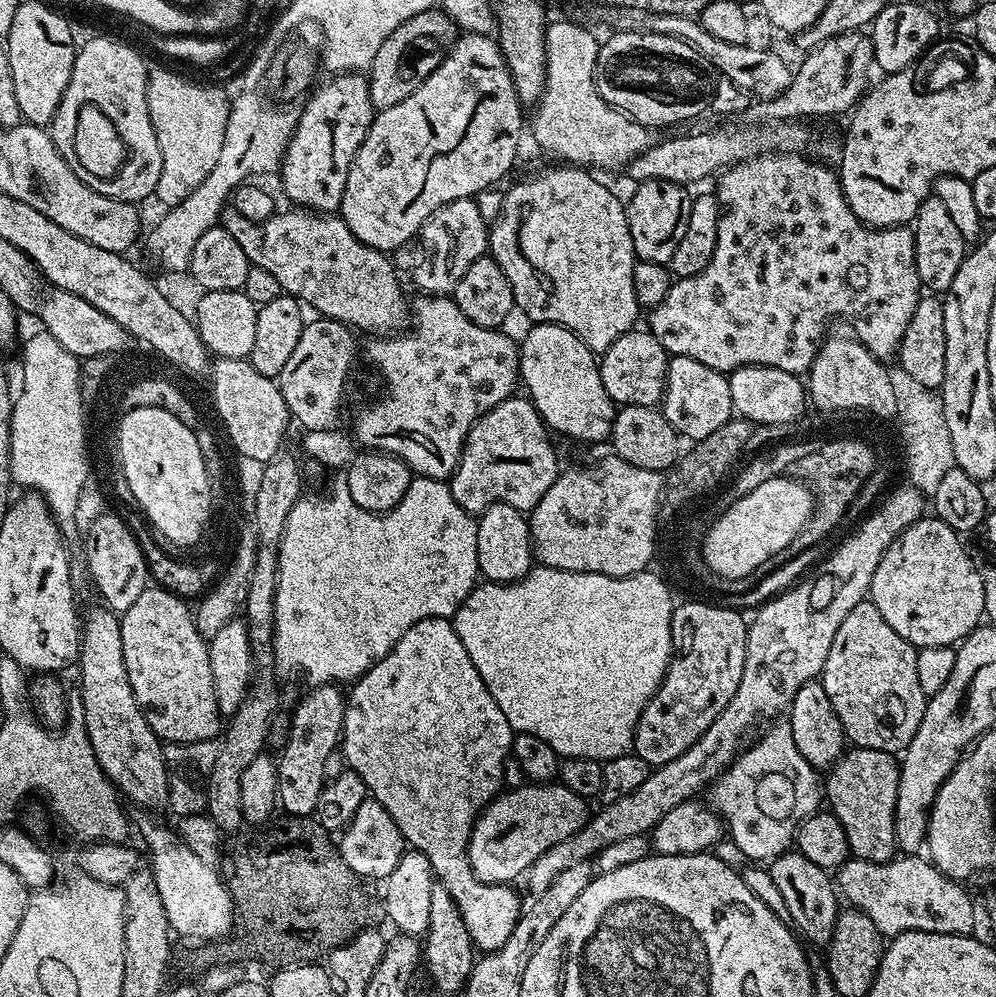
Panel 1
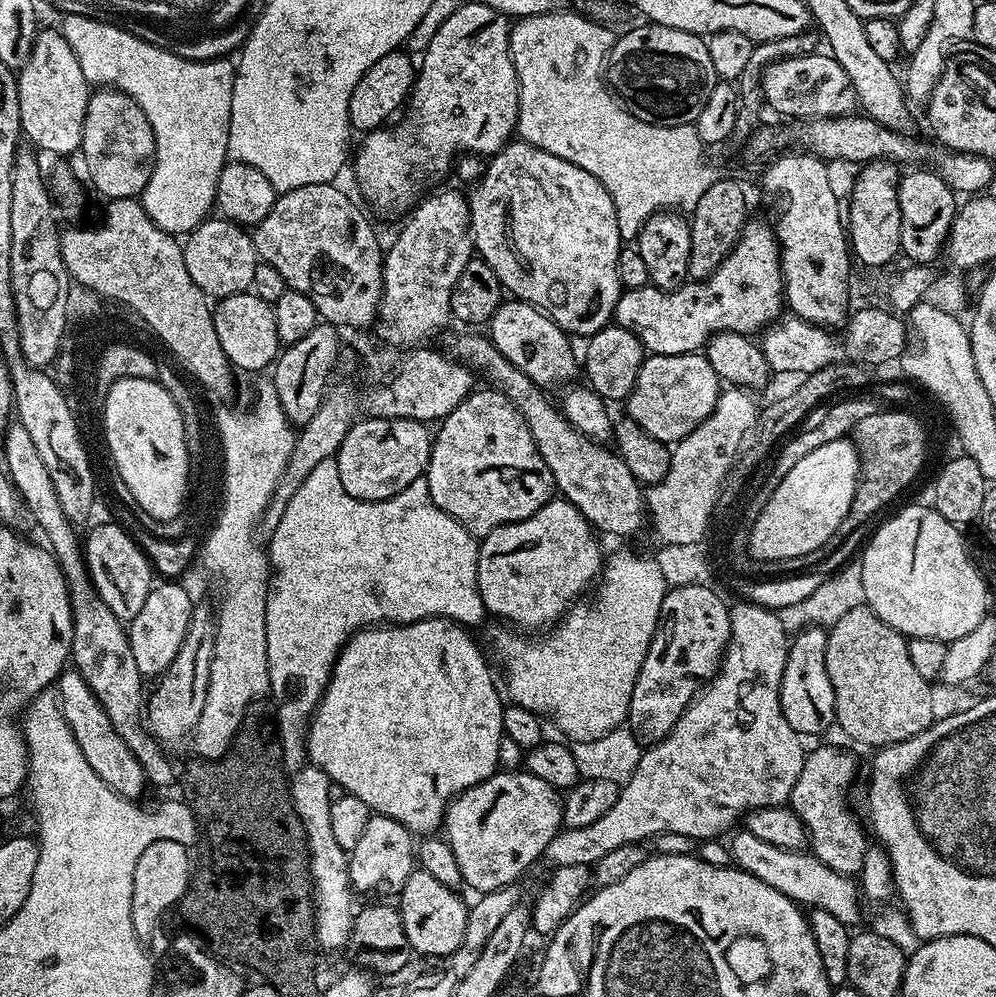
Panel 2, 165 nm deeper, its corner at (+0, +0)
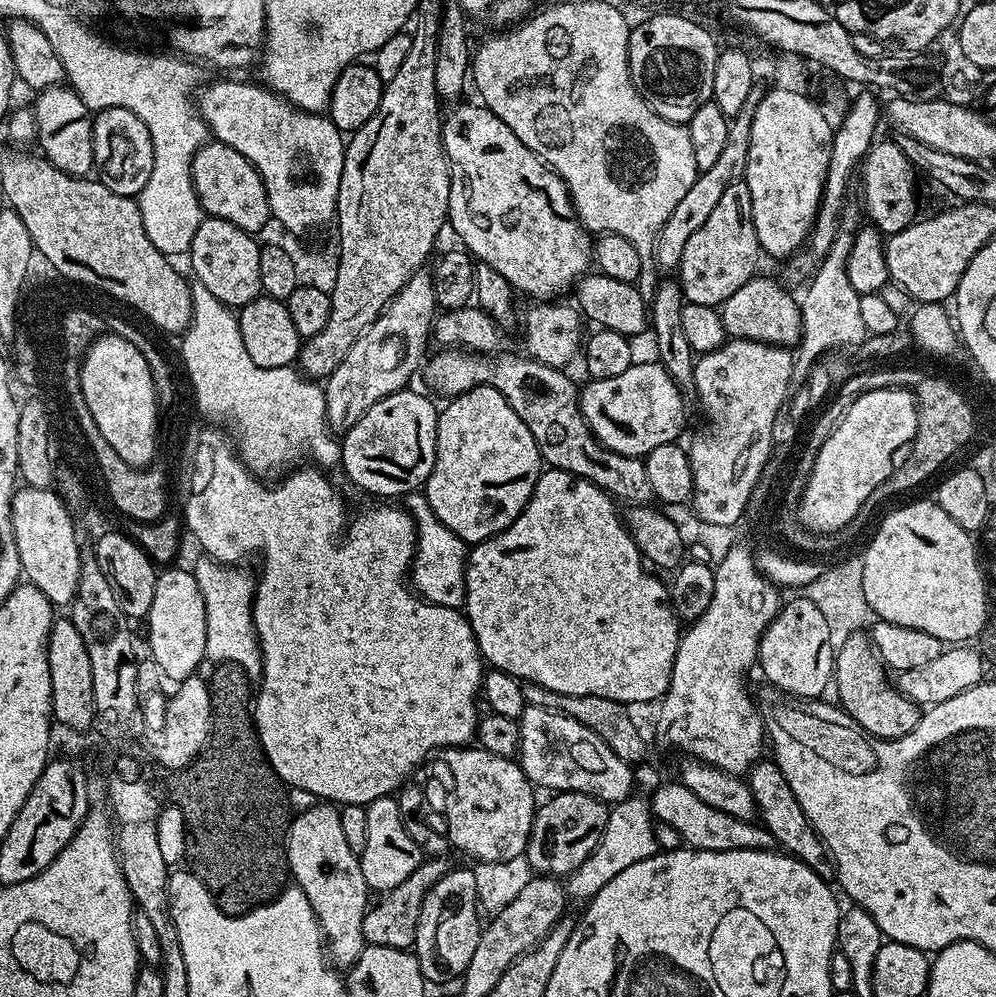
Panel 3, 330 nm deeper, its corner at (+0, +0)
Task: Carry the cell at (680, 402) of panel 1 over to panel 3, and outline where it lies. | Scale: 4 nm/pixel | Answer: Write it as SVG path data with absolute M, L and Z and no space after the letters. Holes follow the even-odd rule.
M634 362L630 370L618 374L618 378L589 379L587 383L579 389L580 412L602 446L618 454L643 458L650 450L681 439L686 396L661 363Z

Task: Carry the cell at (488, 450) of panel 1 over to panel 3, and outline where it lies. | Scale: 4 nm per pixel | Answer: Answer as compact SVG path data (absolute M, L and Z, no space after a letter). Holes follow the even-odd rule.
M483 384L477 388L466 390L460 396L451 397L445 404L448 405L439 409L436 418L436 461L434 462L434 470L427 482L424 483L422 495L428 499L428 505L434 510L438 522L442 522L442 526L454 530L454 534L458 534L458 538L462 538L465 545L471 546L480 544L500 532L505 532L520 517L522 510L534 494L534 486L538 482L542 471L542 461L538 450L538 442L534 442L534 434L530 434L530 426L526 426L526 422L522 422L522 418L518 418L518 414L514 414L514 406L510 406L510 402L506 402L506 398L502 398L502 394L498 389L492 388L489 384Z

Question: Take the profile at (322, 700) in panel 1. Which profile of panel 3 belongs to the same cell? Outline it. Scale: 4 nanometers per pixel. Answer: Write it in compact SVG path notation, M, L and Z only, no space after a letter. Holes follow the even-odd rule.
M317 802L310 810L293 815L286 843L291 879L295 887L310 898L331 963L340 970L351 969L366 947L362 922L370 907L370 889L366 878L362 878L359 855L350 850L350 842L346 842L340 808L332 802Z

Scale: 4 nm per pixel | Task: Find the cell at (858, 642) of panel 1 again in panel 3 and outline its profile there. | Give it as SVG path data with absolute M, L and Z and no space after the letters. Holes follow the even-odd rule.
M863 631L846 638L846 642L842 642L842 646L835 651L834 692L835 688L835 699L839 707L872 736L883 740L897 740L910 734L910 730L918 726L922 715L921 705L915 704L896 689L895 683L890 679L889 669L884 667L883 660L872 647L871 639Z

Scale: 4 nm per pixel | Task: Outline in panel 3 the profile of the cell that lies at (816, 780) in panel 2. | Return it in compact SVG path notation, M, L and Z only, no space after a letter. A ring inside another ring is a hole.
M771 758L760 759L757 764L752 765L746 779L752 787L759 819L764 827L770 830L777 845L785 853L796 856L806 866L810 866L819 876L831 877L834 865L826 855L824 843L820 841L820 836L814 825L806 818L802 806L798 806L798 798L794 798L794 790L790 790L782 770L776 766L775 760Z

